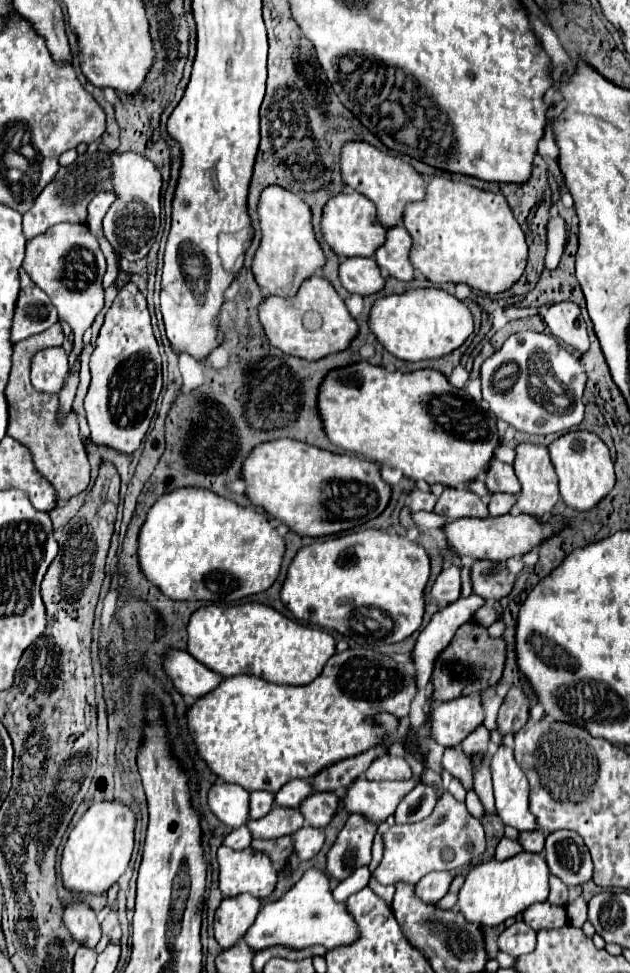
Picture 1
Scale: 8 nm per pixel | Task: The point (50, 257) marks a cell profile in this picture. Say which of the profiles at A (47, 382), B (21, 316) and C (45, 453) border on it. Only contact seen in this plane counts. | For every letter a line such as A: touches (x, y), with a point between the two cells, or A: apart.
A: touches (66, 374)
B: touches (42, 291)
C: touches (59, 403)

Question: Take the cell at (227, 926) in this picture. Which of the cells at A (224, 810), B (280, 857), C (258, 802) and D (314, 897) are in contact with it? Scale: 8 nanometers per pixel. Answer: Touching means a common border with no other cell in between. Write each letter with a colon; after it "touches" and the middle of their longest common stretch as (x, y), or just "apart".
A: apart
B: apart
C: apart
D: touches (252, 923)

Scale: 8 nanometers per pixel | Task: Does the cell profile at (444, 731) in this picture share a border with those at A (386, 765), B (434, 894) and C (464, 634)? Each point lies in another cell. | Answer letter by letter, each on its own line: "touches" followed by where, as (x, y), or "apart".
A: apart
B: apart
C: touches (458, 697)

